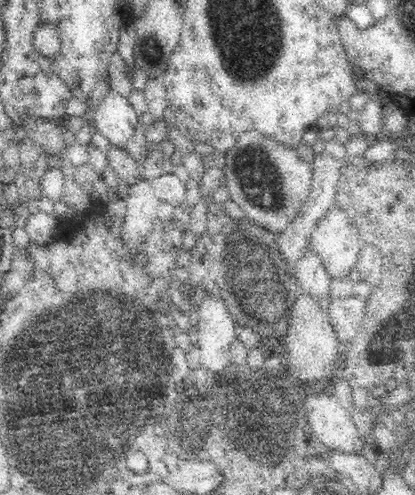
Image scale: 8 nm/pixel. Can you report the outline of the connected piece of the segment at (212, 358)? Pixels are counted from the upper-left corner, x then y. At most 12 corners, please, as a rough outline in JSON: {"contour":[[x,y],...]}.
{"contour":[[225,300],[199,303],[203,364],[220,372],[239,341]]}

